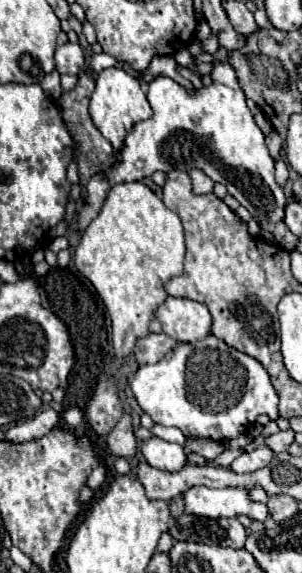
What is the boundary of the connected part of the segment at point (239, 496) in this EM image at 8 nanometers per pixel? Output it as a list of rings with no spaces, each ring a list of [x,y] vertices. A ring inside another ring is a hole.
[[[193,486],[185,492],[183,500],[185,512],[203,518],[233,518],[245,514],[253,520],[263,522],[269,516],[267,506],[251,502],[245,488],[211,490],[207,486]]]

